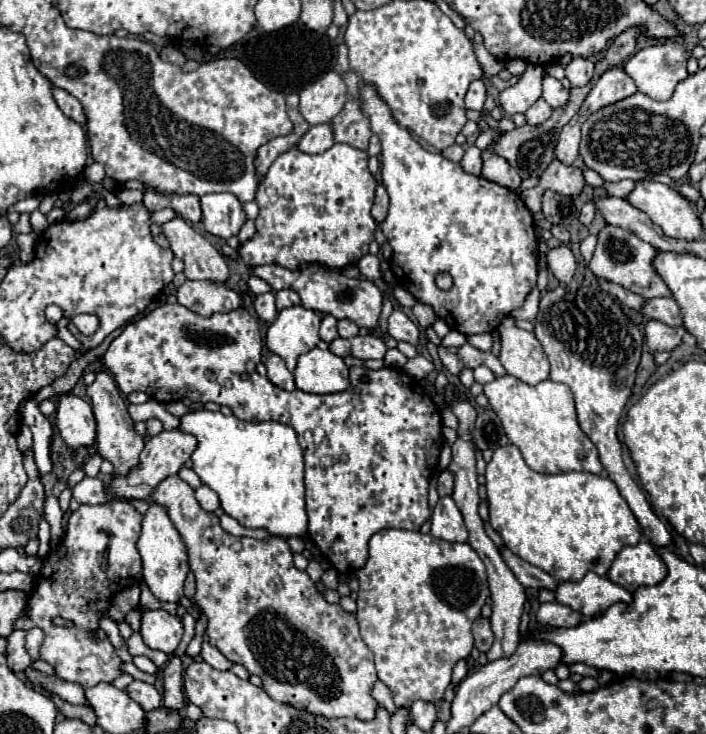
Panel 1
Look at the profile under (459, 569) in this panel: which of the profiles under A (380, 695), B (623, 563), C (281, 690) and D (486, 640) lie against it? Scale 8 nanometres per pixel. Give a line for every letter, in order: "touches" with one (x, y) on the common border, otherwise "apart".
A: touches (390, 691)
B: apart
C: touches (367, 646)
D: touches (471, 629)

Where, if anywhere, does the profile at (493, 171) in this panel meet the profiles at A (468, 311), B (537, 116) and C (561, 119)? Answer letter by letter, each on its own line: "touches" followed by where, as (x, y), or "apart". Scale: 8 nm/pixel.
A: touches (498, 183)
B: apart
C: touches (506, 161)

